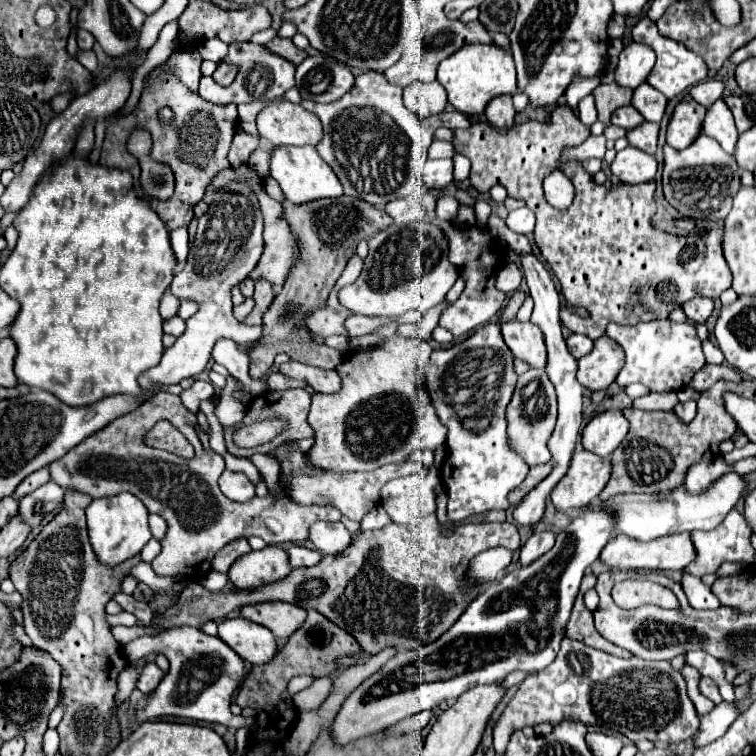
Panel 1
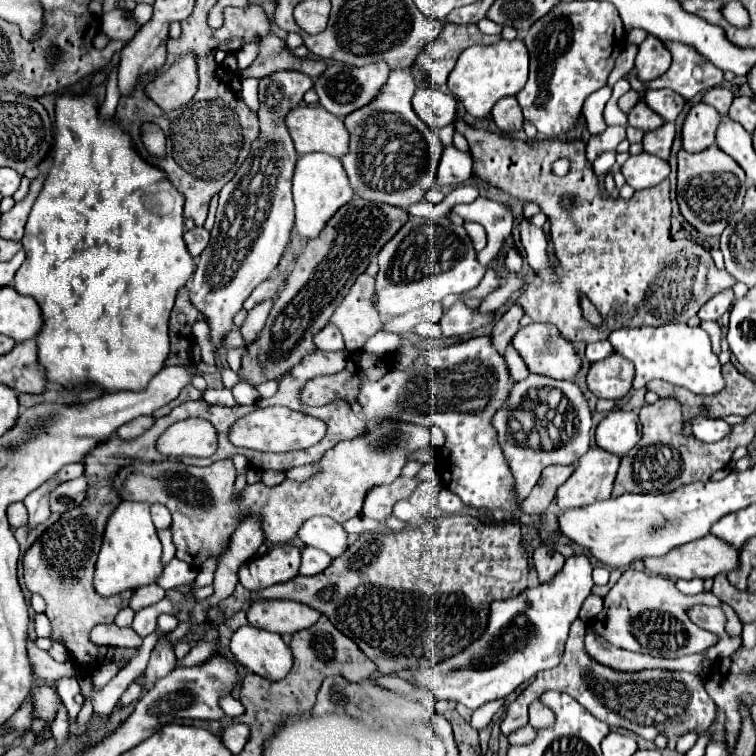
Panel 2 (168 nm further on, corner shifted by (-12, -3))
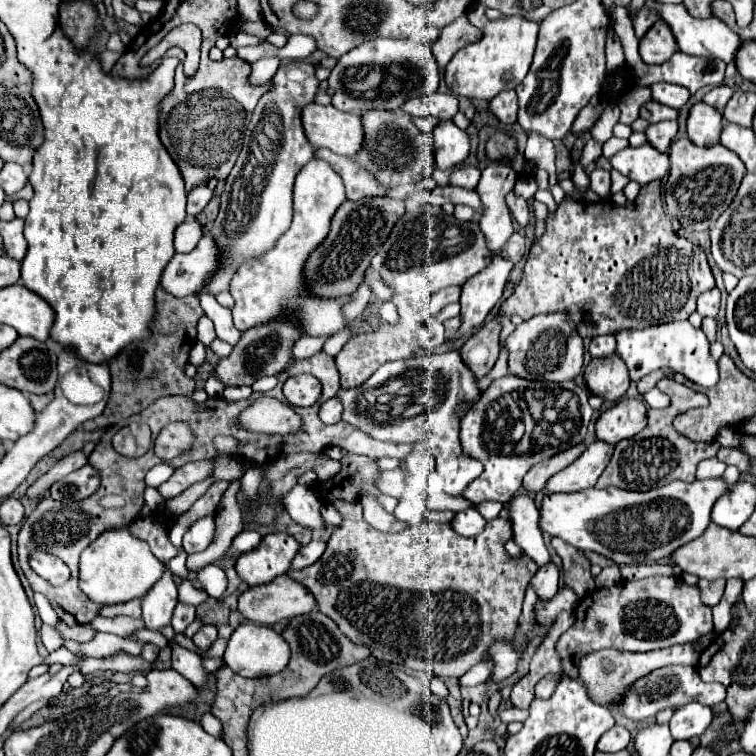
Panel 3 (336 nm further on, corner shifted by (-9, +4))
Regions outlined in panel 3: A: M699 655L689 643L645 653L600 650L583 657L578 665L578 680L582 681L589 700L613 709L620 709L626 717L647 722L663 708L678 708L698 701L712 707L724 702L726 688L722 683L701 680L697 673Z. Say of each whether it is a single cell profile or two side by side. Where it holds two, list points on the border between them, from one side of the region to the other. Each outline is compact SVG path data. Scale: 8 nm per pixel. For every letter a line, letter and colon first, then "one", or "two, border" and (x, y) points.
A: two, border (696, 666), (670, 664), (652, 670), (641, 676), (630, 687), (618, 703), (619, 708)

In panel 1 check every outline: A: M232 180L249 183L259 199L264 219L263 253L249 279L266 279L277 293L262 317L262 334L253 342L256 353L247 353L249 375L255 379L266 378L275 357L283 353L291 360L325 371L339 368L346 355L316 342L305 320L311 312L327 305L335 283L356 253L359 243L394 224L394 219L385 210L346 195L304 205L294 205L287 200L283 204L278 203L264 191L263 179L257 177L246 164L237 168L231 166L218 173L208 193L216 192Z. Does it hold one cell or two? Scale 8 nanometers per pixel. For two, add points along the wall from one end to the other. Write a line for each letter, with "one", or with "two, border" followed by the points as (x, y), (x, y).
A: two, border (281, 204), (283, 217), (291, 231), (295, 245), (294, 260), (277, 294)

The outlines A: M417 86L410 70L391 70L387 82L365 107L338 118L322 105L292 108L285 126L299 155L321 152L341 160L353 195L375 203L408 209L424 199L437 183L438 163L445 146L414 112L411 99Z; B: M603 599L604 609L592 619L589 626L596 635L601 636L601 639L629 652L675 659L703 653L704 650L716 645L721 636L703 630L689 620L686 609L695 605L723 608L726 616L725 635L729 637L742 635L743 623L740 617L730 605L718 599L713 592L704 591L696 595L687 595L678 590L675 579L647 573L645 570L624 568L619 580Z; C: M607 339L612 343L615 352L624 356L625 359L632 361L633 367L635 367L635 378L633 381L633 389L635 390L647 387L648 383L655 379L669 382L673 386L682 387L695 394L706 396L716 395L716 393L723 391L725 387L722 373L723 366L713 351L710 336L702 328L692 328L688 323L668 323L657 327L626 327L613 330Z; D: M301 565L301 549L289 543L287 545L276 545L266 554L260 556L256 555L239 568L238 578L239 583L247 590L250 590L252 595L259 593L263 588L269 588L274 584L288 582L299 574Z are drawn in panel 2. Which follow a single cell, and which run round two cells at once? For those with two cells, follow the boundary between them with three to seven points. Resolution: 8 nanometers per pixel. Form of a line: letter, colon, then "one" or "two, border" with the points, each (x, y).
A: two, border (343, 119), (342, 123), (346, 127), (348, 134), (348, 146), (347, 150), (338, 158)
B: one
C: one
D: one

